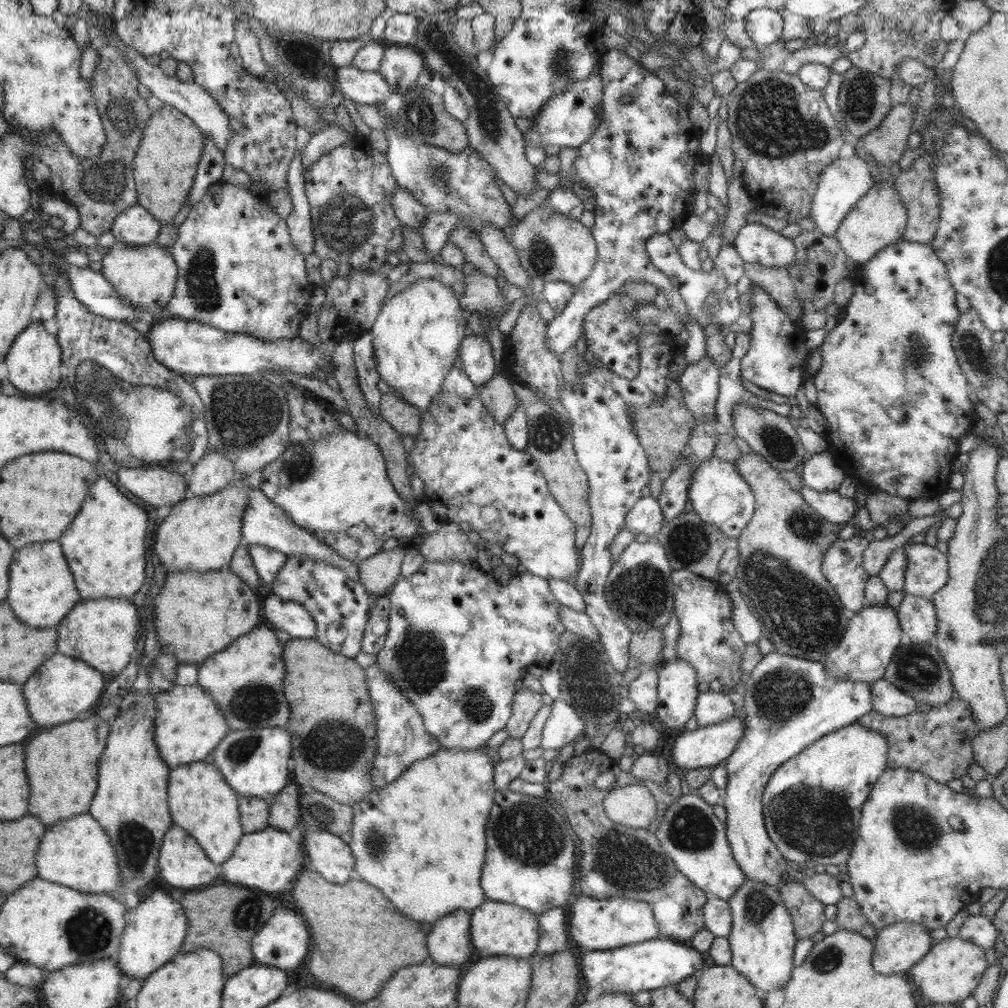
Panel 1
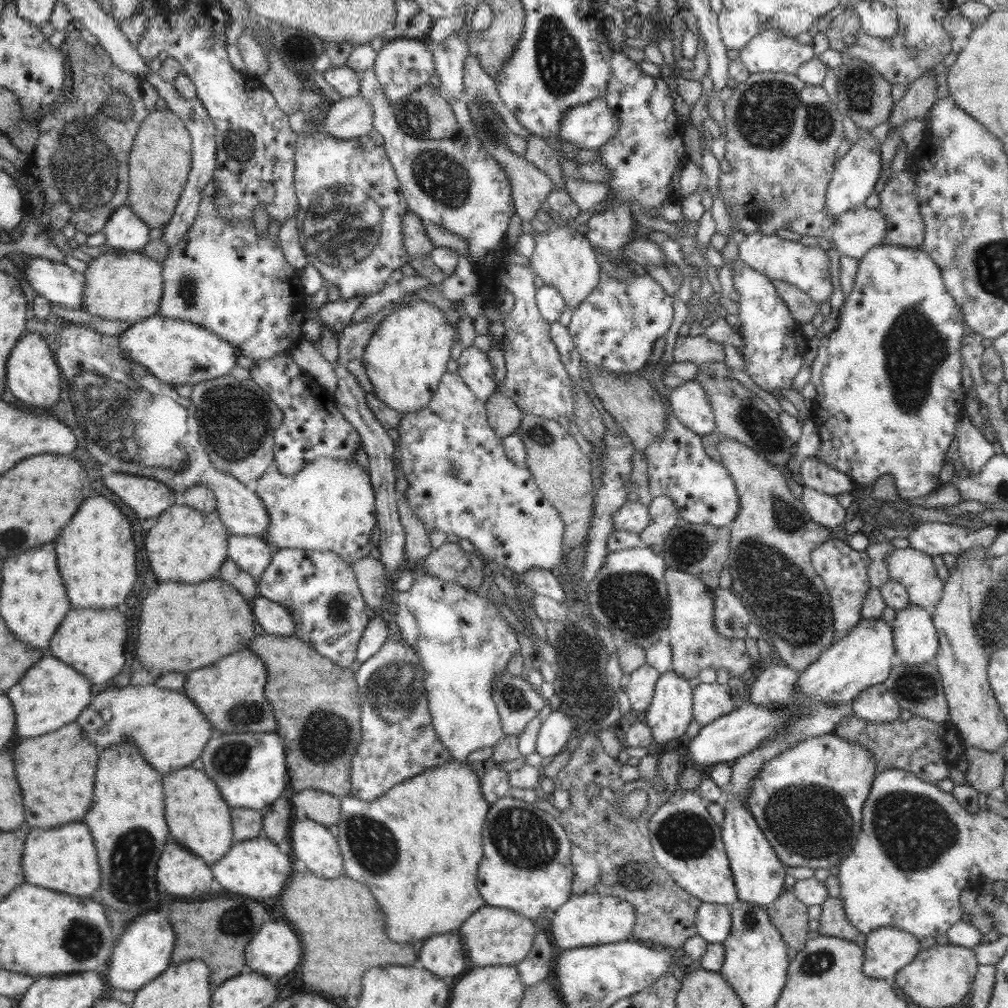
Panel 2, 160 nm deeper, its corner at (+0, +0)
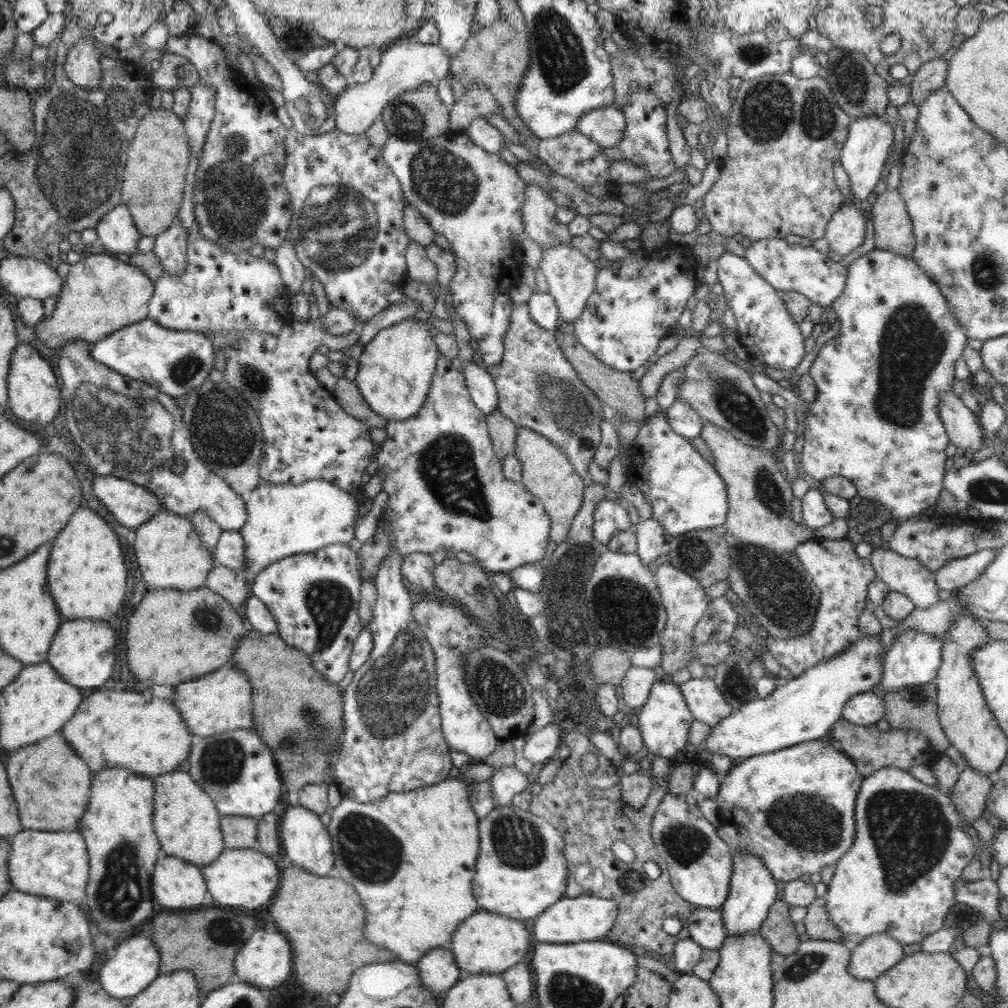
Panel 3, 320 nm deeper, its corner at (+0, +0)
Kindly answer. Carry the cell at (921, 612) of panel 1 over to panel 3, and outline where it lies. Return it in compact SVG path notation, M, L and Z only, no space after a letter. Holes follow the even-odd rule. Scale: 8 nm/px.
M906 629L891 644L883 658L883 673L880 686L886 692L897 692L909 686L928 684L936 678L936 673L941 665L942 642L936 636L930 636L925 632Z

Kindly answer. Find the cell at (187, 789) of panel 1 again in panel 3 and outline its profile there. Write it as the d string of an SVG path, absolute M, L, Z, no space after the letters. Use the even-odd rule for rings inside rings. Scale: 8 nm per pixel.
M170 771L152 778L154 783L153 827L167 856L181 858L198 867L216 860L226 848L220 828L221 815L207 792L183 771Z

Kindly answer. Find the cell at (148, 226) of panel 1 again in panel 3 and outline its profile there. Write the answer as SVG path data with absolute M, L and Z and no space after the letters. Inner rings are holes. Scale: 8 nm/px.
M122 202L106 212L94 229L103 243L103 248L113 254L136 252L137 242L142 237L135 227L128 207Z

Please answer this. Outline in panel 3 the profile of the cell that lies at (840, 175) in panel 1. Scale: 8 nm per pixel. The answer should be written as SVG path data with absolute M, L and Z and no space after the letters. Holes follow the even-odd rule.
M878 115L861 116L850 123L849 134L840 152L839 160L849 176L852 198L856 200L852 204L858 206L863 200L867 200L874 186L883 178L882 170L890 152L890 145L895 140L893 132L890 123Z

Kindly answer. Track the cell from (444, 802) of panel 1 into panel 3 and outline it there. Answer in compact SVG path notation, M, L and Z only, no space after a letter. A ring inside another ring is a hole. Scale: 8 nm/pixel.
M449 777L438 784L431 784L430 786L417 788L416 790L390 792L384 798L368 804L360 803L357 800L349 798L342 798L338 806L331 808L331 821L328 824L327 831L332 841L332 850L335 856L335 875L338 876L338 872L340 872L339 877L356 888L356 892L360 894L362 902L366 906L366 926L363 928L366 938L372 944L392 951L398 957L398 960L406 965L414 966L431 948L449 946L451 936L454 934L457 926L465 918L472 916L472 914L479 910L478 903L473 895L473 878L480 846L479 818L476 816L474 810L472 810L470 804L469 788L470 786L461 777L454 779L450 779Z

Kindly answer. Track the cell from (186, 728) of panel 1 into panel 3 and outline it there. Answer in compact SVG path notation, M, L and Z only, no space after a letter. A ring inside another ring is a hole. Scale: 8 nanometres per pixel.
M132 690L94 692L84 697L60 731L92 772L125 768L150 778L176 770L190 755L195 738L172 701L154 695L148 700L142 693Z

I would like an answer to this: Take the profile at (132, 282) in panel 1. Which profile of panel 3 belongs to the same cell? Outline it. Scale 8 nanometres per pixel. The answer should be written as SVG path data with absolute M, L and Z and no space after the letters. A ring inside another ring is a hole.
M86 252L80 261L71 264L56 298L55 309L34 325L34 332L38 340L42 340L57 354L71 340L85 340L93 344L126 325L148 317L154 287L148 274L144 274L137 266L109 254Z

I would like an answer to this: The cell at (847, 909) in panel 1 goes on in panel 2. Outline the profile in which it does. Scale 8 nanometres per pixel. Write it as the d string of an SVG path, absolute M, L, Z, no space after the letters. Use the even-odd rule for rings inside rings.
M830 897L821 904L819 934L836 936L863 946L866 934L862 934L848 919L840 897Z

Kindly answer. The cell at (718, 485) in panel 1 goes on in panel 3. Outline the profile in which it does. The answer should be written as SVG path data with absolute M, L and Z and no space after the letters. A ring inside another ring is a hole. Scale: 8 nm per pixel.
M658 408L658 412L641 425L629 453L627 480L646 497L652 507L652 517L664 527L664 535L671 538L688 531L725 525L729 510L725 481L722 481L714 465L693 447L690 439L671 430L666 410Z

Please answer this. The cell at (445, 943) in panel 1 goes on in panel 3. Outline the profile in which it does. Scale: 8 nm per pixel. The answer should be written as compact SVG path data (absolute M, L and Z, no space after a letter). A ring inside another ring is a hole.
M450 946L431 948L414 967L418 970L422 985L437 997L446 994L459 979L460 970Z

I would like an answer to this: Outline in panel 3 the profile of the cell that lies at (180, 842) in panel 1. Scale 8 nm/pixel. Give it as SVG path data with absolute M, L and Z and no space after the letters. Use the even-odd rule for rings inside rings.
M173 856L162 857L156 863L151 876L151 893L158 910L166 912L187 911L190 908L196 910L196 908L216 905L212 895L208 892L200 867Z

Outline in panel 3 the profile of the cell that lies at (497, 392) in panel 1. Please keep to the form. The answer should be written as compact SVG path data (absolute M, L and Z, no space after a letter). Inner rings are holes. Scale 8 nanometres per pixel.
M498 408L488 414L486 420L495 455L503 459L515 452L515 440L519 427L507 416L504 416Z

